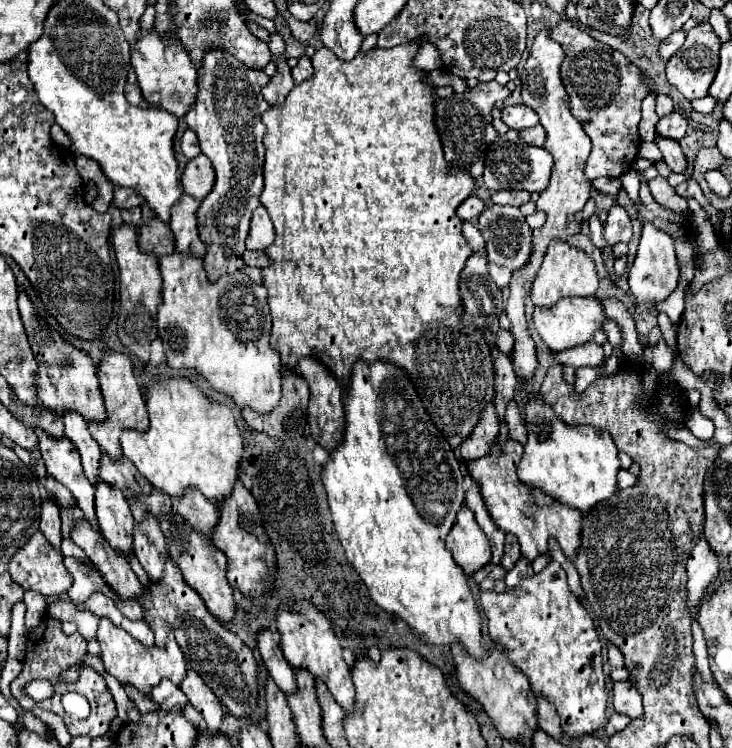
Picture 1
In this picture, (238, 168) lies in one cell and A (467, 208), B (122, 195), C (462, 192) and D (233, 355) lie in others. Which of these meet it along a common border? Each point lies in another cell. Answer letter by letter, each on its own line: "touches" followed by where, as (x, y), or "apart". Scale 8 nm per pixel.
A: apart
B: apart
C: touches (264, 153)
D: touches (218, 278)

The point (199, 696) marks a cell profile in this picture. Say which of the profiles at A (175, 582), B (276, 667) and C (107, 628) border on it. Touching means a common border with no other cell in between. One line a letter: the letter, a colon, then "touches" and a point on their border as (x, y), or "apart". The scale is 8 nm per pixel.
A: touches (209, 686)
B: apart
C: touches (183, 677)

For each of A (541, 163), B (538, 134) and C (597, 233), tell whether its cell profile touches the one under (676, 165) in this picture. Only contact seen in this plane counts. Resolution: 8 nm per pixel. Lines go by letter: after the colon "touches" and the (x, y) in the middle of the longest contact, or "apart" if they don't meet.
A: apart
B: apart
C: apart

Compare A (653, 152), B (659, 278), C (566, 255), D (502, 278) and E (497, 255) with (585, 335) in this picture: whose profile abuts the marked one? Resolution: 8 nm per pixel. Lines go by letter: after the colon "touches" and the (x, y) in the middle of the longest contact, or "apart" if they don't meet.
A: apart
B: apart
C: touches (563, 297)
D: apart
E: apart

